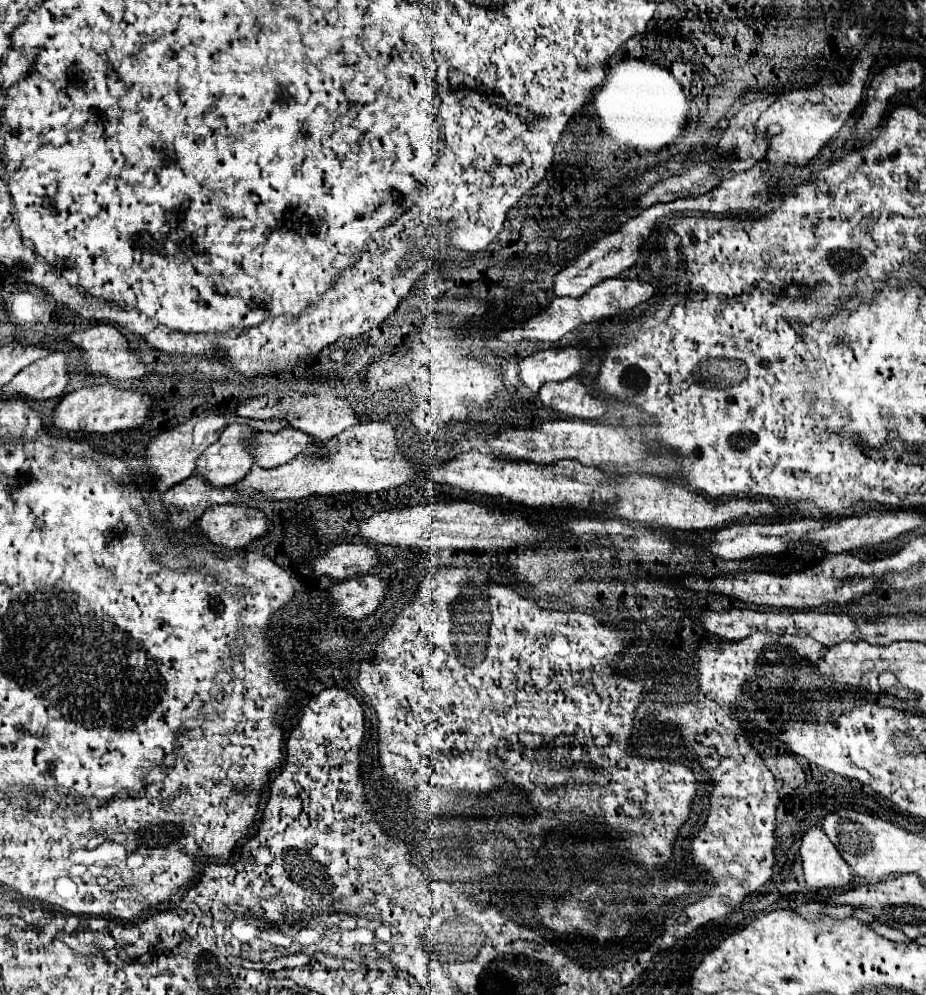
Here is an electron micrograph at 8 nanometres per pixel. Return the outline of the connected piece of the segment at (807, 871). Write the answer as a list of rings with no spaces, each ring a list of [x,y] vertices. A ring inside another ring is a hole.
[[[812,826],[802,834],[800,856],[806,884],[812,890],[834,890],[846,886],[852,878],[850,866],[842,862],[842,856],[820,826]]]

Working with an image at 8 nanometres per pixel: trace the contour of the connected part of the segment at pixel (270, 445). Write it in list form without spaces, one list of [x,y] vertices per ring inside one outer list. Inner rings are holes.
[[[284,428],[276,434],[270,432],[262,432],[254,438],[254,460],[260,468],[278,468],[290,460],[294,460],[294,456],[302,454],[310,442],[316,442],[310,438],[310,434],[302,434],[302,430],[294,430],[294,428]]]

